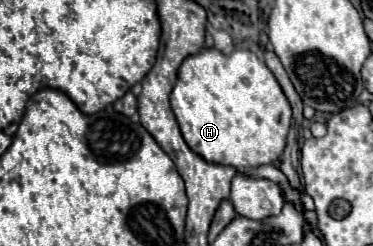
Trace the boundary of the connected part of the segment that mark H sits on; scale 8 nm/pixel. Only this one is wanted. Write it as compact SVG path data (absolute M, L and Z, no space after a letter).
M236 46L230 54L202 48L184 58L170 92L170 106L186 144L208 162L258 168L276 162L286 146L290 104L264 60L244 46Z

